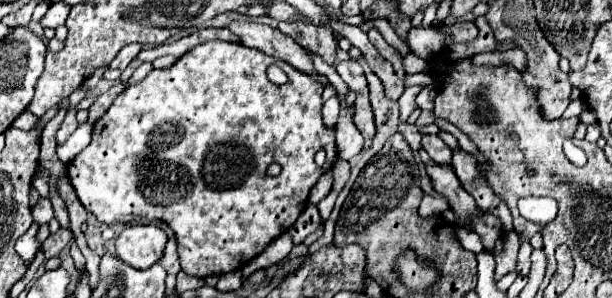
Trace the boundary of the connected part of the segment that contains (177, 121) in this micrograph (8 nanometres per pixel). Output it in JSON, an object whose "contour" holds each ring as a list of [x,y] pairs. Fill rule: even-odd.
{"contour":[[[218,39],[216,41],[208,41],[208,43],[202,43],[202,45],[194,47],[186,55],[182,55],[172,67],[168,67],[168,69],[152,69],[140,83],[126,87],[114,99],[114,103],[106,111],[106,115],[94,125],[92,143],[68,163],[68,177],[70,177],[72,187],[76,189],[78,199],[86,207],[86,211],[90,211],[100,223],[112,225],[112,223],[118,223],[118,221],[124,221],[124,219],[130,219],[130,217],[160,219],[160,221],[168,223],[170,229],[176,235],[182,271],[186,271],[188,275],[194,275],[194,277],[222,275],[222,273],[228,273],[228,271],[232,271],[236,267],[242,267],[246,261],[250,261],[252,257],[262,253],[272,239],[276,239],[288,227],[292,227],[294,221],[298,219],[298,215],[302,213],[304,205],[306,205],[310,189],[316,185],[320,175],[324,175],[326,171],[332,169],[334,161],[338,159],[336,137],[334,137],[336,129],[324,125],[324,121],[322,121],[322,105],[324,105],[324,101],[322,101],[322,83],[318,83],[318,79],[314,75],[298,71],[298,69],[290,67],[288,63],[284,63],[282,59],[274,59],[270,55],[262,55],[262,51],[250,49],[250,47],[242,45],[242,43],[230,43],[230,41],[218,41]],[[272,63],[276,63],[288,75],[288,83],[276,85],[276,83],[272,83],[266,77],[266,67],[272,65]],[[320,147],[326,149],[326,163],[322,167],[318,167],[314,163],[314,155],[316,155],[316,151]],[[270,163],[282,165],[280,175],[270,177],[266,173],[266,167]]]}

